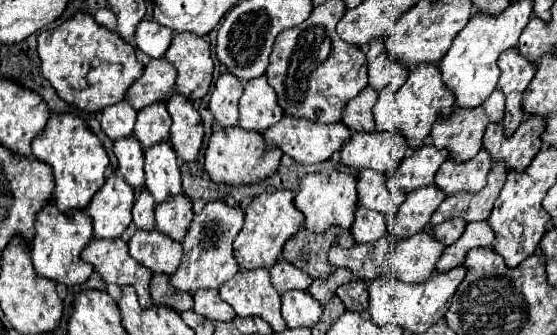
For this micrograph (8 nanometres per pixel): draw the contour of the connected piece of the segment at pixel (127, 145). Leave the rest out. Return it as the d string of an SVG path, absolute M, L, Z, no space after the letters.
M130 136L126 140L116 140L114 154L118 158L118 174L132 186L134 192L140 192L144 188L144 176L142 176L144 152L138 146L136 138Z

